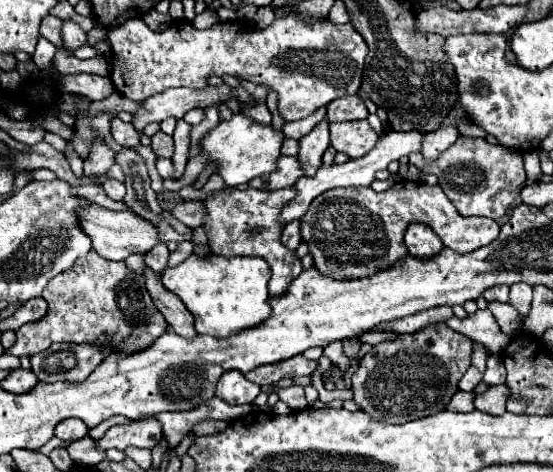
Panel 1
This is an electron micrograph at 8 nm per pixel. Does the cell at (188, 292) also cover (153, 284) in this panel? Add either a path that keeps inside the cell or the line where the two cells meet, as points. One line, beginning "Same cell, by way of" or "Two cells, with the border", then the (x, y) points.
Two cells, with the border (161, 274), (162, 285), (168, 291), (177, 295), (186, 306), (186, 309), (192, 313), (197, 334)

